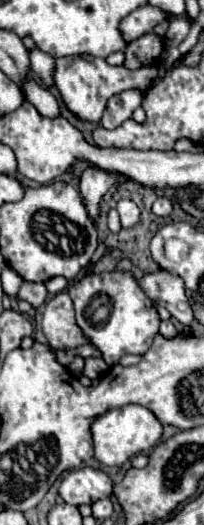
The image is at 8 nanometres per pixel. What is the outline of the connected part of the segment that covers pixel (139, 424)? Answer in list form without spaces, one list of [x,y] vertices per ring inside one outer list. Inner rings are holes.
[[[124,405],[118,409],[108,411],[104,417],[96,419],[92,425],[92,437],[94,437],[94,451],[96,459],[102,465],[124,465],[130,457],[144,453],[158,445],[162,437],[162,423],[156,419],[156,415],[142,407],[142,405]]]

